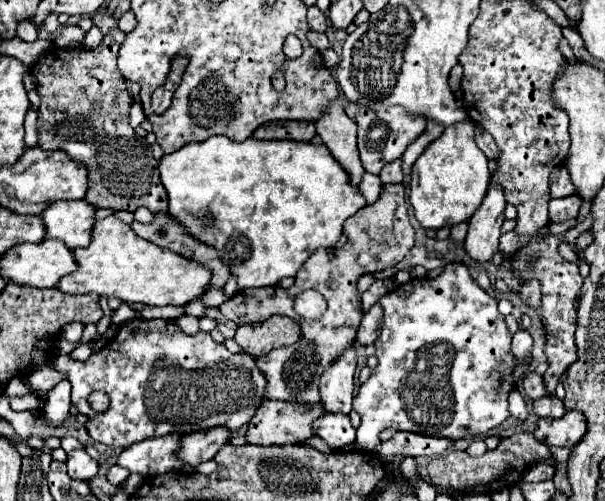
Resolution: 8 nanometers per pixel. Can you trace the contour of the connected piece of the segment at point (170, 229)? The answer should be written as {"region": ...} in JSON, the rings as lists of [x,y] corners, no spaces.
{"region":[[[155,212],[155,218],[149,224],[135,222],[131,228],[137,236],[207,266],[213,272],[211,286],[221,288],[229,278],[229,268],[219,260],[219,252],[215,252],[215,248],[207,248],[207,244],[199,244],[193,236],[187,236],[183,224],[171,220],[169,212]]]}

